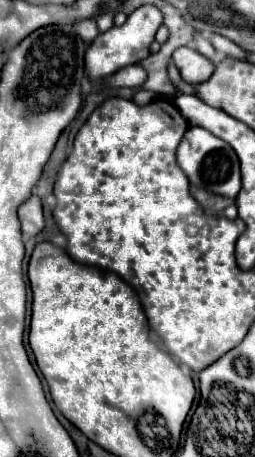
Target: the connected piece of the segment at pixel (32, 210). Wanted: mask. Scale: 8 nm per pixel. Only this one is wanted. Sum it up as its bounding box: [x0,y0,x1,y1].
[18,194,44,236]

